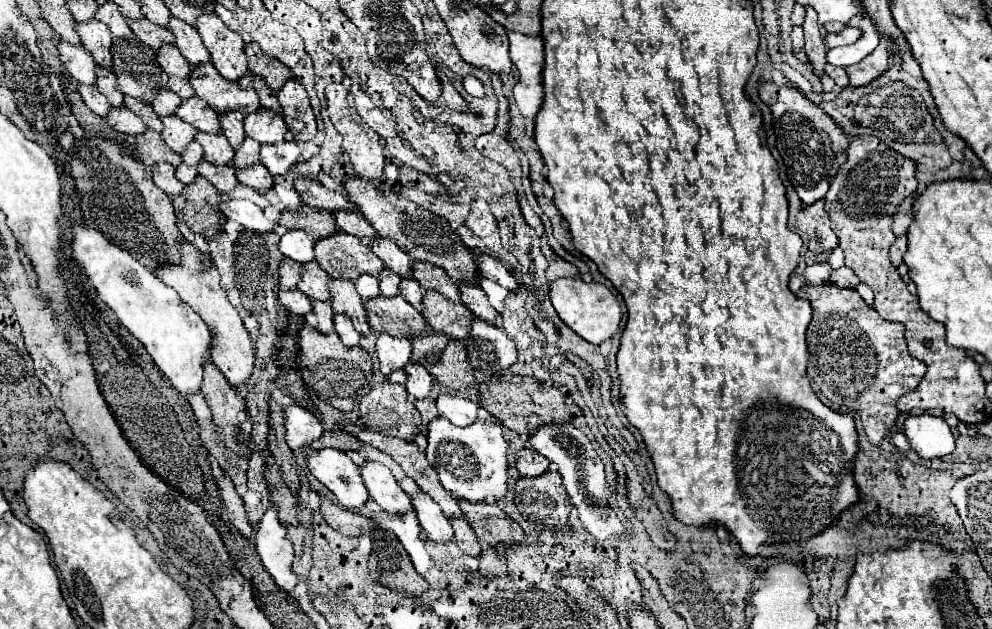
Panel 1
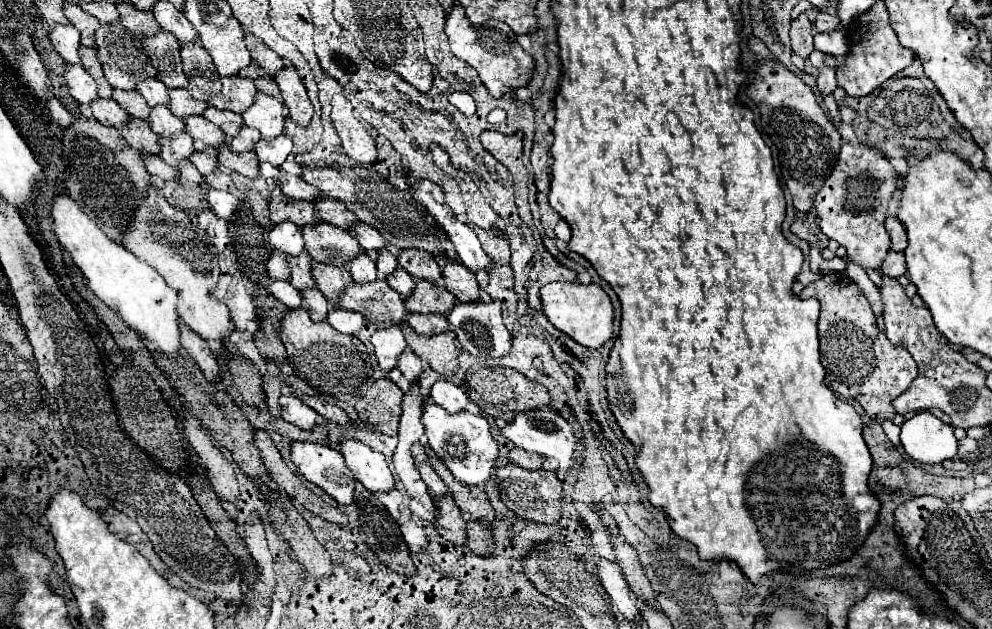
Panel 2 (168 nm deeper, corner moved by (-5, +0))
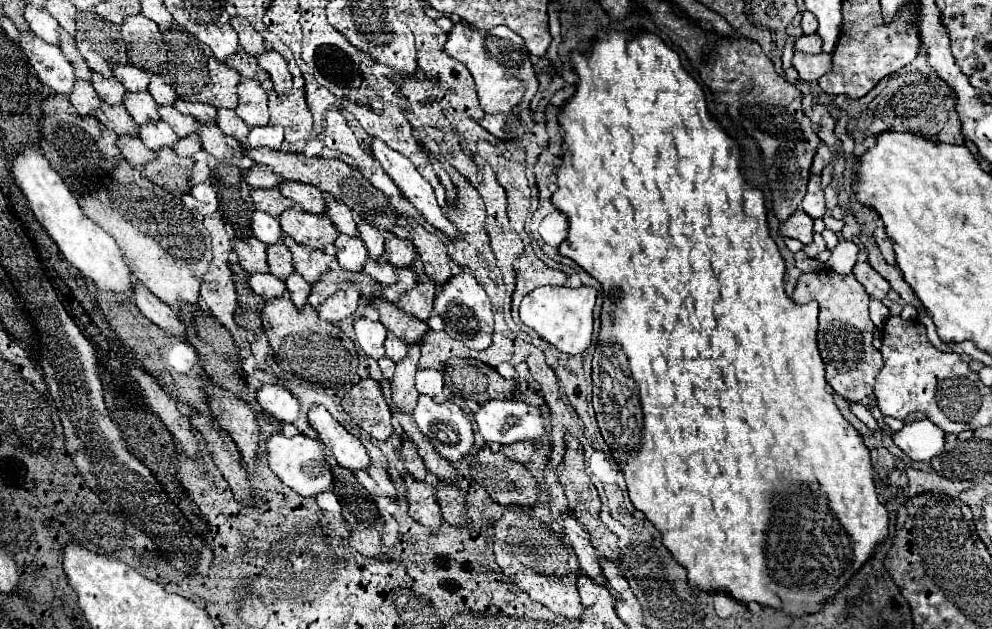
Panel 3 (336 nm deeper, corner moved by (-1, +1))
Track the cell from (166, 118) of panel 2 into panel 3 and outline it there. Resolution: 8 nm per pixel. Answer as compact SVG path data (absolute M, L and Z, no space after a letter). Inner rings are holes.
M148 91L144 93L126 93L124 97L124 109L132 115L132 119L142 125L142 123L154 123L158 121L158 103L150 97Z

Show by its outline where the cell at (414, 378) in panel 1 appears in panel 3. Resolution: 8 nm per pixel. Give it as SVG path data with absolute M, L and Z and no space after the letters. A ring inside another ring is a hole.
M388 335L384 341L384 349L386 349L386 357L390 357L392 361L400 361L402 357L406 357L406 343L394 335Z

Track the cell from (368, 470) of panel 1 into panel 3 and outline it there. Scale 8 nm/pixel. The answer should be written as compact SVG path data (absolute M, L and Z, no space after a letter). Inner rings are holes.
M322 405L310 407L308 423L318 433L318 439L326 443L328 451L338 461L338 465L350 471L366 469L370 465L370 457L364 445L354 435L350 435Z

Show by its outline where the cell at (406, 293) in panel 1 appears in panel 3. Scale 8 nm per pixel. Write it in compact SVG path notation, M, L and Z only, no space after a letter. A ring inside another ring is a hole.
M368 257L366 265L364 265L364 273L370 275L372 279L376 279L378 283L382 283L384 287L386 285L394 285L394 279L396 279L396 269L382 257L378 261Z

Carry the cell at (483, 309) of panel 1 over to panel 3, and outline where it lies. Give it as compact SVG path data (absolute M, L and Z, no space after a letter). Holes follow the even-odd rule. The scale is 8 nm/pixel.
M406 219L404 229L410 233L410 239L416 247L418 259L424 265L424 273L434 281L434 283L446 283L450 279L450 255L446 249L446 243L440 241L440 237L428 233L422 225L418 225L412 219Z

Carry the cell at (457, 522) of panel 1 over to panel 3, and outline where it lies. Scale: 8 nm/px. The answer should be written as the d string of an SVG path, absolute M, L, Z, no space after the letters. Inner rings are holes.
M410 473L402 475L404 483L406 483L406 501L408 501L408 515L412 515L412 519L416 519L418 523L430 527L430 529L438 529L442 523L442 515L440 515L440 507L436 503L436 489L434 485L426 483L426 481L416 481L414 477L410 477Z

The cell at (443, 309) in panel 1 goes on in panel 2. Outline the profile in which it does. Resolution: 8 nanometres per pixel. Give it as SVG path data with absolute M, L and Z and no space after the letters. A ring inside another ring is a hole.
M416 280L416 288L412 296L406 298L406 308L418 314L446 314L456 306L454 294L450 294L444 286L436 286L426 280Z

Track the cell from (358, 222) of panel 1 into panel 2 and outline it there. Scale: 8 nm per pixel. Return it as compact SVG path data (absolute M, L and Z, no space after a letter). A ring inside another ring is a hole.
M322 196L316 202L316 208L318 208L318 216L328 224L334 224L334 226L350 230L352 224L358 222L358 218L354 218L354 214L350 214L350 210L346 210L346 206L342 206L342 202L338 202L334 198Z

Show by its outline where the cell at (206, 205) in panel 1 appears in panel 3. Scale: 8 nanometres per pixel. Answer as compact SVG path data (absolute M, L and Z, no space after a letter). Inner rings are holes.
M160 149L156 153L156 159L150 161L150 165L144 165L142 173L156 181L158 189L166 189L170 197L182 197L182 193L190 191L190 173L192 173L194 161L190 157L178 157L172 149Z

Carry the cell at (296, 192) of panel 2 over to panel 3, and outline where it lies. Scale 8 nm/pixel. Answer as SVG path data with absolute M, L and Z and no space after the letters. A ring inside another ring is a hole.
M252 165L248 171L242 171L242 179L254 189L258 189L258 187L270 189L270 187L276 187L278 183L282 183L282 177L278 177L270 169L266 169L266 165Z

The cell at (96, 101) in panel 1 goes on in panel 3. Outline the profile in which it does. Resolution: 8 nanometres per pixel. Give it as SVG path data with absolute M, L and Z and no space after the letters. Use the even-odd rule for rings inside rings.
M22 31L20 33L20 47L26 53L30 65L32 59L38 63L36 73L38 77L42 77L42 81L46 81L48 87L52 87L54 91L62 91L62 93L70 93L72 85L74 85L74 69L68 61L64 61L62 51L58 45L50 45L46 41L42 41L40 37L36 37L30 31Z

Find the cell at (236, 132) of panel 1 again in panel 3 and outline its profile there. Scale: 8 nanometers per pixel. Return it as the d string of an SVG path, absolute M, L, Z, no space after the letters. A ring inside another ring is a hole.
M178 99L174 103L174 107L184 113L184 115L192 115L196 121L204 121L204 123L216 123L216 107L206 105L206 103L190 103L190 101L182 101Z

